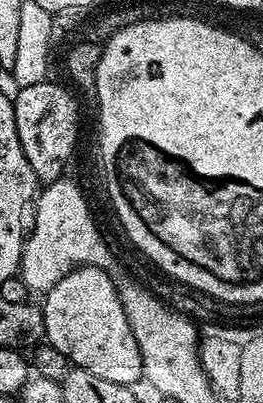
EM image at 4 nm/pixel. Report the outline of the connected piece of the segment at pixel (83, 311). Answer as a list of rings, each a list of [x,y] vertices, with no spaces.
[[[77,267],[44,292],[43,299],[45,339],[59,349],[73,367],[124,387],[142,382],[143,361],[139,345],[131,325],[127,325],[117,286],[107,272],[97,267]]]

